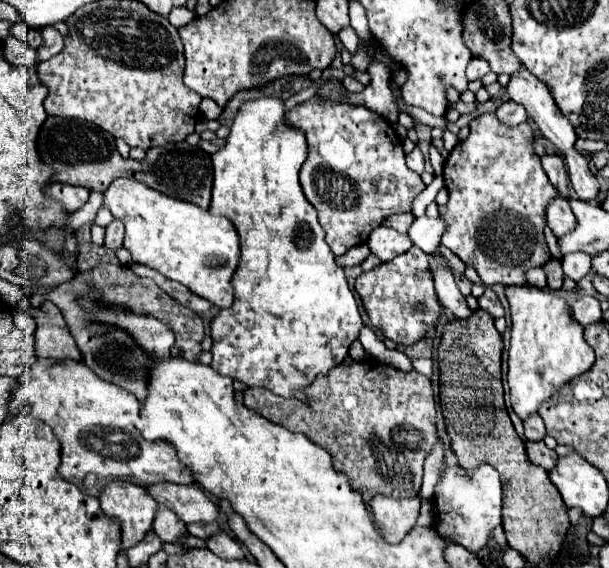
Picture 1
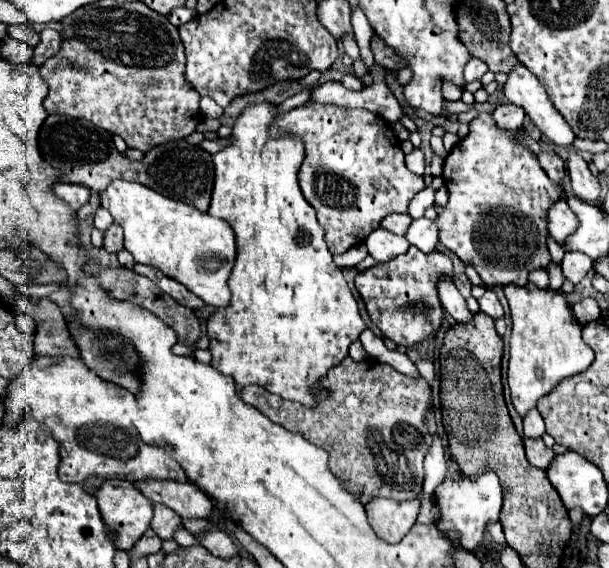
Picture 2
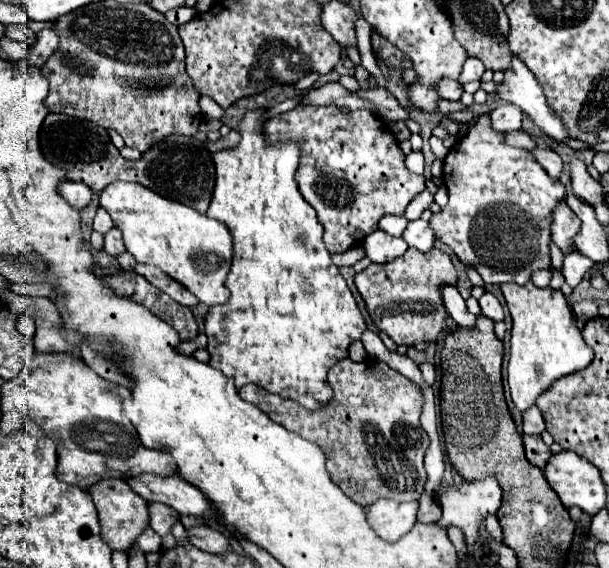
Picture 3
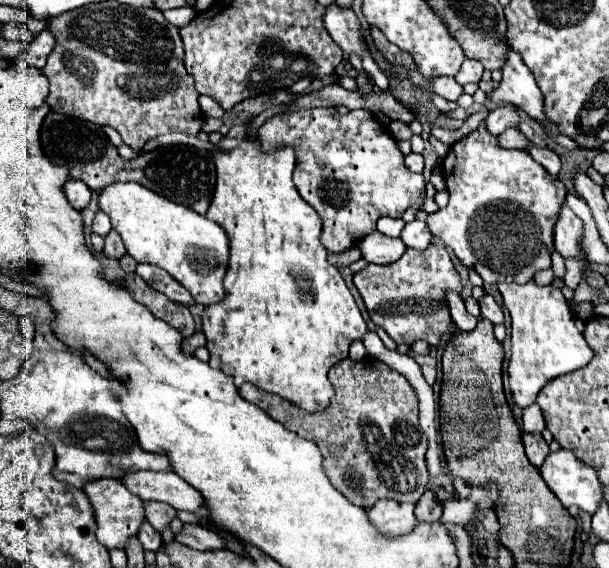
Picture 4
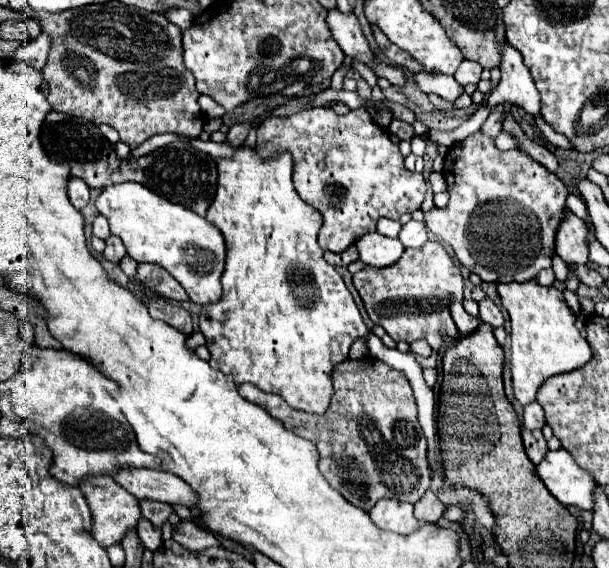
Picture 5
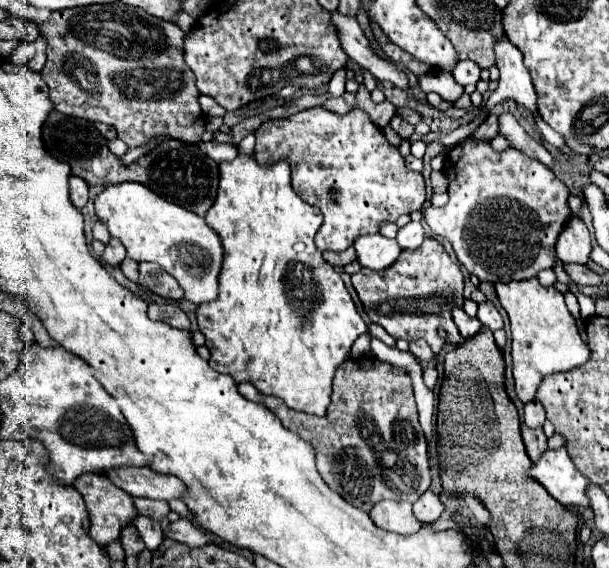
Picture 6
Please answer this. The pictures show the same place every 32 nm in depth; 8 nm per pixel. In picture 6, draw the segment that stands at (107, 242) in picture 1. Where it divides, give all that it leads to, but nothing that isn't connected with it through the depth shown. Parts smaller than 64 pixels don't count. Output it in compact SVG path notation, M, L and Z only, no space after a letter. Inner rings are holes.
M110 240L110 244L106 246L106 250L104 250L104 254L102 254L102 260L106 262L106 264L110 264L110 266L120 266L120 262L126 258L126 250L124 250L124 246L120 244L120 240Z

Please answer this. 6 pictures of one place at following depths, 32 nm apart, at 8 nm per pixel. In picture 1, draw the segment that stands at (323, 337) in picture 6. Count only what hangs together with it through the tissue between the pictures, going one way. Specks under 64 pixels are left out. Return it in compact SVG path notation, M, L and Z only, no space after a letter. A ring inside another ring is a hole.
M260 98L260 100L254 100L254 102L246 102L240 108L240 112L238 112L238 116L236 116L232 128L230 128L230 136L226 138L226 146L222 150L218 150L216 154L212 154L214 188L212 188L210 212L232 220L232 224L234 224L238 236L240 236L240 264L238 264L238 268L234 272L234 278L232 278L232 288L234 288L232 308L220 310L210 322L210 336L212 336L212 350L210 350L212 352L212 364L210 366L216 372L220 372L224 376L232 376L234 380L238 380L238 382L242 382L246 386L262 386L262 388L266 388L266 390L282 396L282 398L298 398L298 400L306 402L304 388L310 386L318 374L326 374L330 368L338 366L348 356L348 348L358 338L364 322L360 318L354 294L348 288L344 270L334 262L334 254L332 254L332 250L328 248L328 244L324 240L324 230L318 224L316 210L312 208L312 204L308 204L306 196L300 190L298 172L300 172L300 166L304 164L306 154L308 154L306 152L306 142L304 142L302 132L298 132L298 130L290 128L288 124L284 124L284 112L286 112L284 102L278 100L278 98Z

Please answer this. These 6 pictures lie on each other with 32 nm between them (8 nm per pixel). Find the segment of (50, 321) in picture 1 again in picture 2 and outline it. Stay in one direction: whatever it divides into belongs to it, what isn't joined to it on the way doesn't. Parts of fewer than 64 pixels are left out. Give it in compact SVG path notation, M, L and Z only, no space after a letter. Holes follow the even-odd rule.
M18 296L14 300L16 314L28 314L36 320L34 348L40 356L78 356L78 348L68 334L68 324L60 312L60 308L48 300L40 298L36 304L28 302L28 296Z

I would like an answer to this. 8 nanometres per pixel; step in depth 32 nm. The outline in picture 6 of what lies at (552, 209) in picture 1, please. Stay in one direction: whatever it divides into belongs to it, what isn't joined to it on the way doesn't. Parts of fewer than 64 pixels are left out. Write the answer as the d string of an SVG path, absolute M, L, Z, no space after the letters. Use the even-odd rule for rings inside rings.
M574 216L558 238L556 256L562 262L586 264L590 260L590 252L592 252L590 232L588 232L586 224Z

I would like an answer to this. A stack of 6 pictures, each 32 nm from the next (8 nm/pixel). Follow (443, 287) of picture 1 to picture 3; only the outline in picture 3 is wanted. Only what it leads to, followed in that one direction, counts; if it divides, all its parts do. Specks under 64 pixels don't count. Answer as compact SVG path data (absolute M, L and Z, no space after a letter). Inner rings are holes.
M452 286L442 288L442 298L444 298L446 310L450 312L452 320L460 328L472 328L476 324L476 316L466 310L466 302L464 302L464 298L460 296L460 292L456 288L452 288Z

